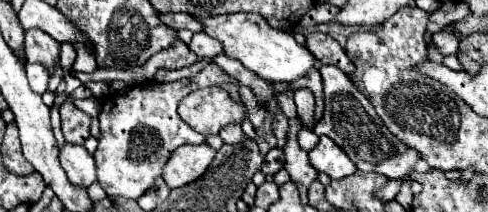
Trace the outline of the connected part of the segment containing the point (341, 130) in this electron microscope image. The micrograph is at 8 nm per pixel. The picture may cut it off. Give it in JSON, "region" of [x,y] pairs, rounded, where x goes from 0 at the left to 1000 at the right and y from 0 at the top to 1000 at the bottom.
{"region":[[[660,307],[656,344],[664,373],[668,505],[664,505],[660,561],[643,599],[643,627],[684,656],[684,675],[693,675],[709,712],[709,731],[725,759],[725,778],[738,807],[766,807],[799,844],[840,825],[848,807],[852,759],[865,750],[857,741],[857,712],[848,712],[844,693],[832,693],[832,675],[799,637],[783,561],[775,561],[766,495],[750,476],[750,458],[734,429],[734,410],[725,410],[725,392],[717,392],[705,335],[697,335],[684,307]]]}

